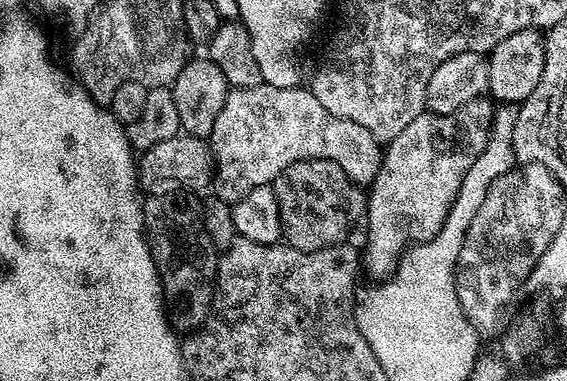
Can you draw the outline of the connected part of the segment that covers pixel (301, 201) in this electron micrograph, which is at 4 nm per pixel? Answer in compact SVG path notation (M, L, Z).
M300 160L287 166L272 182L281 215L284 243L304 252L342 243L345 232L345 196L333 181L335 169L327 160Z

